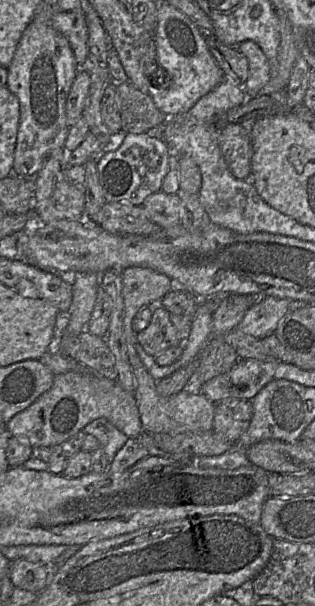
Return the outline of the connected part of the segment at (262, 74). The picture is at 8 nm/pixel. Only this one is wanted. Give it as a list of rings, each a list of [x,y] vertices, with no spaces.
[[[251,40],[243,41],[238,50],[247,58],[249,76],[243,85],[248,98],[255,97],[265,87],[271,77],[270,63],[262,49]]]

